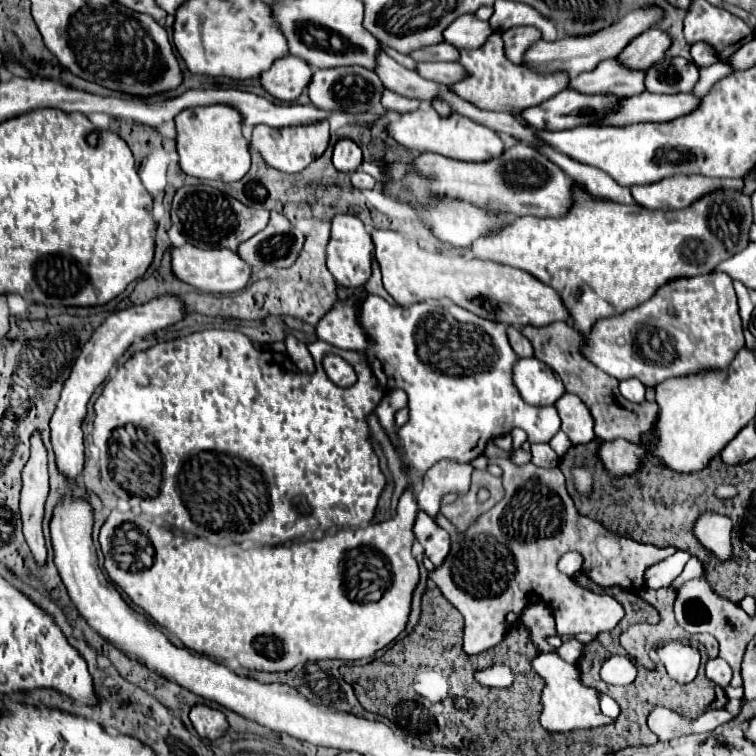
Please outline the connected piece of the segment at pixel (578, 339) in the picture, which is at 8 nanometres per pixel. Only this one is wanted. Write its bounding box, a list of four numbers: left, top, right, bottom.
[506,321,658,443]

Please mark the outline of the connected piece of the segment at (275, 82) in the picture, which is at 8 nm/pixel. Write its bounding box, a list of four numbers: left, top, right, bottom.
[260,55,312,101]

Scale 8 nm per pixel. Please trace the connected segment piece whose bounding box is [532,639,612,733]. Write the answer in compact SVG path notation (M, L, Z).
M572 639L572 641L564 641L564 645L558 649L558 655L566 661L562 661L558 655L538 655L536 659L532 659L532 669L544 679L544 691L542 691L542 703L544 703L544 709L542 709L542 717L540 717L540 723L546 731L552 731L552 733L564 733L564 731L574 731L574 729L592 729L592 727L600 727L600 725L608 725L612 723L610 717L606 717L602 711L600 711L600 693L592 687L586 687L582 683L582 677L580 677L580 671L576 665L570 665L570 663L576 663L582 655L582 649L584 649L584 643L580 643L578 639Z

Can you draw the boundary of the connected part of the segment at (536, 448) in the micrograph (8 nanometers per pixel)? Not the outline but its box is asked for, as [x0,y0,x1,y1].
[532,443,558,467]

